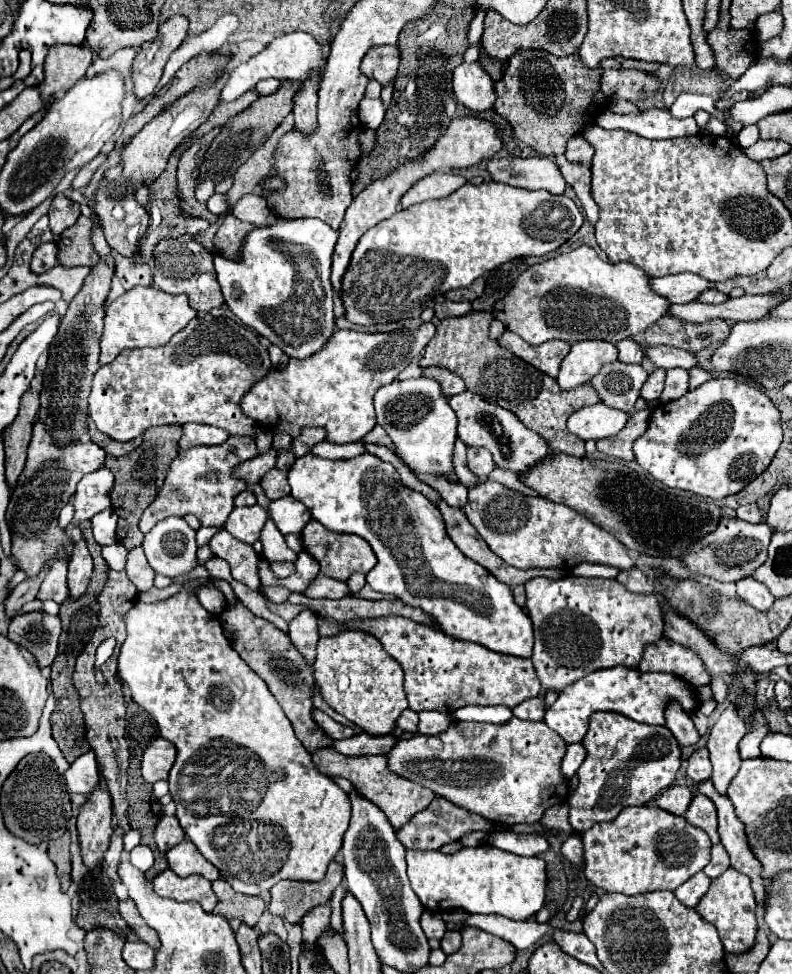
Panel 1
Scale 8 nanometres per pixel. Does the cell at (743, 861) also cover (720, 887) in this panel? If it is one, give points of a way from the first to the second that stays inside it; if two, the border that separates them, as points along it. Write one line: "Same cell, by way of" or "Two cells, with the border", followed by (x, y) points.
Two cells, with the border (730, 868), (734, 868), (736, 871), (745, 873), (750, 877), (759, 913)

